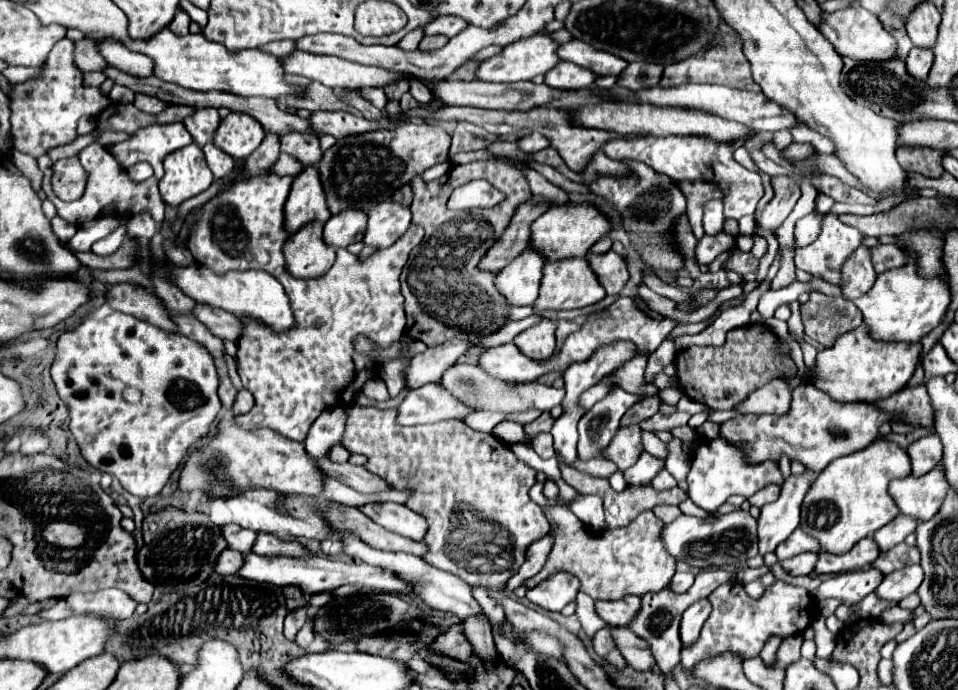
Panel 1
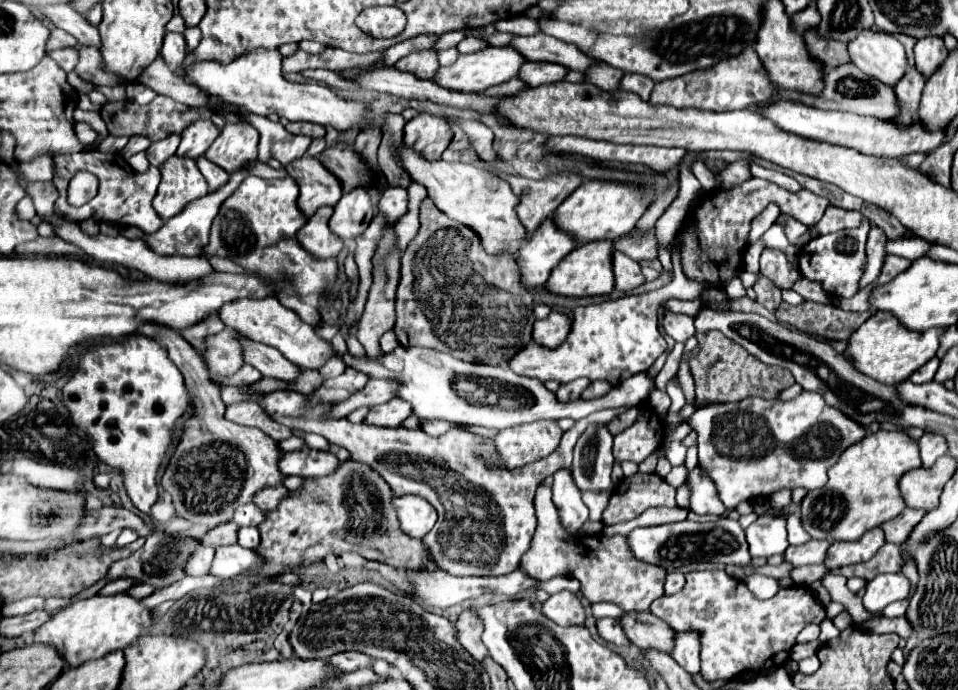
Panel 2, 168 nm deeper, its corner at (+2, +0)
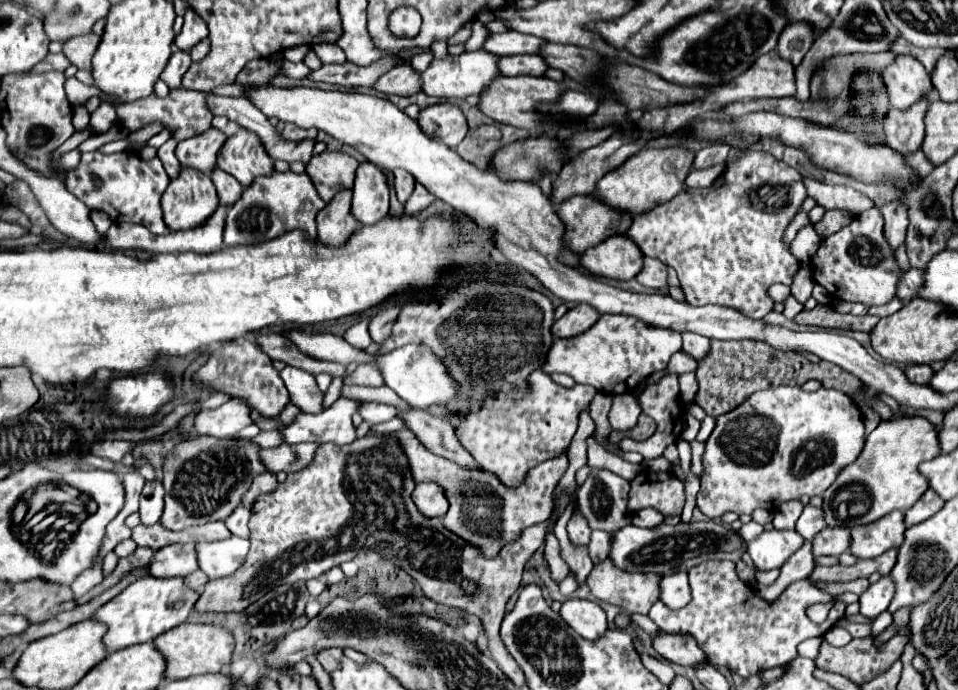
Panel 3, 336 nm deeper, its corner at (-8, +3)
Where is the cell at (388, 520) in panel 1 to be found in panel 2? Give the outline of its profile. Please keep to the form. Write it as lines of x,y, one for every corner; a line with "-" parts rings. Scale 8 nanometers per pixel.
402,496
394,498
392,506
396,510
400,528
412,538
422,538
436,524
436,510
424,498

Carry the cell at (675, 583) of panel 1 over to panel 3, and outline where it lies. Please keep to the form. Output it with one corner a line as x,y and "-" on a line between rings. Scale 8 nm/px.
686,571
660,579
660,601
668,609
682,609
690,603
690,599
692,599
692,595
690,595

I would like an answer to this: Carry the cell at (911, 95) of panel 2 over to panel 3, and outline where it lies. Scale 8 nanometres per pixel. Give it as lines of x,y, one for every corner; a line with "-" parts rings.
918,103
912,111
896,111
888,113
884,119
886,143
892,151
900,155
910,155
920,149
924,141
924,117
928,111
928,103

